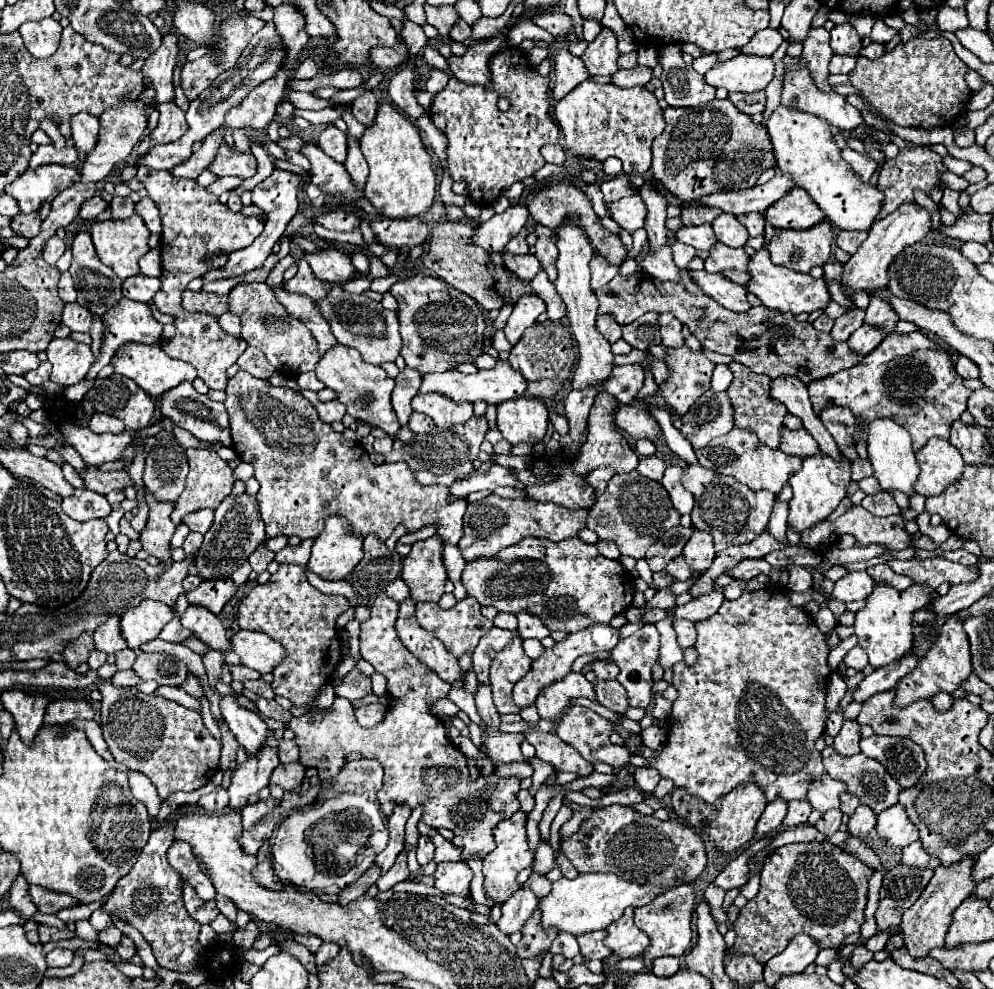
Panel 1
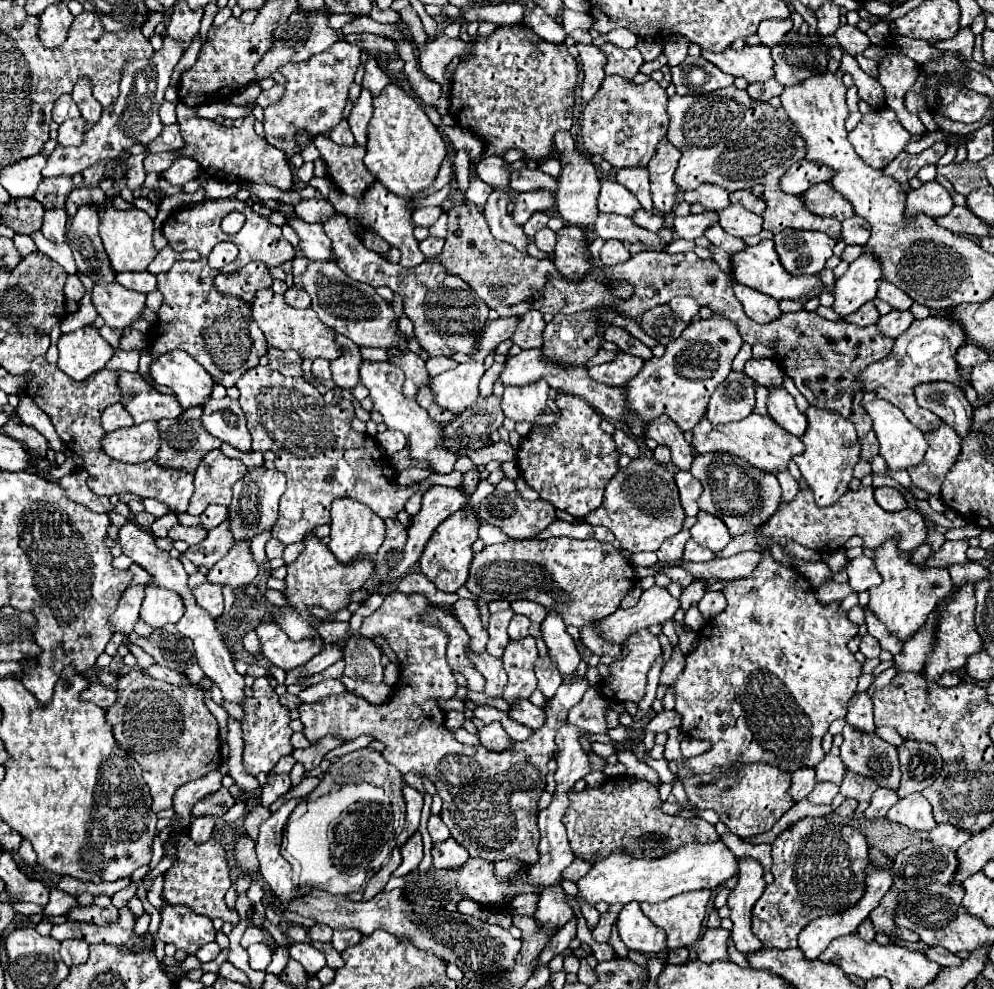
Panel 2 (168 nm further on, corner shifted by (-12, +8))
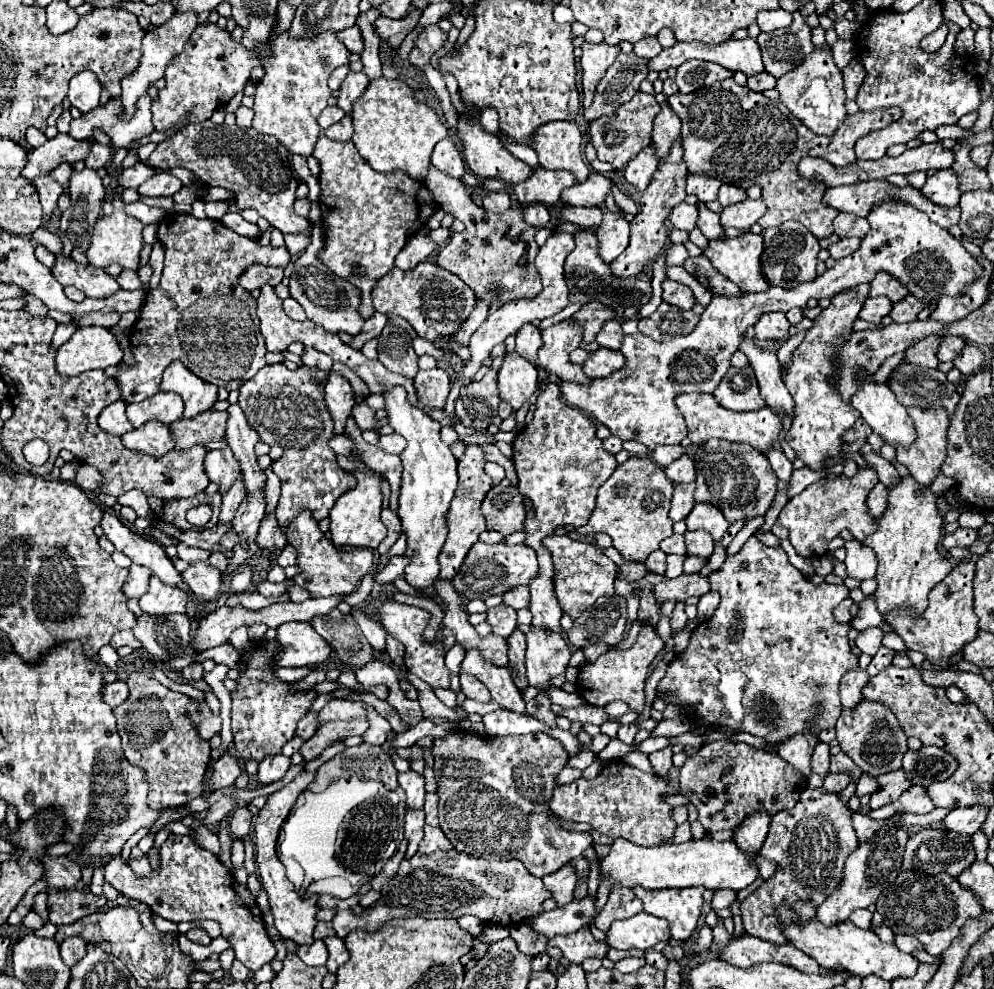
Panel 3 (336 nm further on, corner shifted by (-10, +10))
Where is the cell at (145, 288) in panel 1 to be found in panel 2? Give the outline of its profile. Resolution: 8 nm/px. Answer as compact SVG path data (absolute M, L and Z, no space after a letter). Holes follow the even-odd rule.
M118 272L116 282L142 294L156 290L156 276L150 272Z

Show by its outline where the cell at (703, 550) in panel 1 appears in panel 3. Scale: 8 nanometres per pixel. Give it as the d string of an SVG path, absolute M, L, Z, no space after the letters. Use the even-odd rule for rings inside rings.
M696 504L686 518L686 524L688 530L706 530L716 542L724 536L730 526L722 512L718 512L718 508L714 508L712 504Z

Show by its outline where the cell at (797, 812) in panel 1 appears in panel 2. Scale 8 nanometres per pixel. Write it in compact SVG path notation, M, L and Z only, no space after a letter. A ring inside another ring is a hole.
M818 782L816 788L812 790L812 794L808 794L808 800L812 804L830 804L832 798L838 794L838 786L832 782Z

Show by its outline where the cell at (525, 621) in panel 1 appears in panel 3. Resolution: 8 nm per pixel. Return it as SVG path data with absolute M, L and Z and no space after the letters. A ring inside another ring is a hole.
M512 588L510 592L504 594L504 604L520 610L520 608L530 608L530 592L528 588Z

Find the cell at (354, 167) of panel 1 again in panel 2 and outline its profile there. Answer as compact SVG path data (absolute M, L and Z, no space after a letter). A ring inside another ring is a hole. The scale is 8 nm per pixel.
M362 88L360 98L354 102L352 112L348 116L348 124L352 128L356 144L360 146L366 146L366 128L368 128L370 118L372 118L372 94L370 90Z

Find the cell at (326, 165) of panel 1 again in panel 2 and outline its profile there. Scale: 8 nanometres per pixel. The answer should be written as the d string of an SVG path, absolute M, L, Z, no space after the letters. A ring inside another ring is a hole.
M376 182L376 186L370 186L362 200L356 200L354 196L344 196L342 192L338 192L334 186L330 190L330 202L334 206L336 212L346 214L348 218L356 218L362 226L370 228L380 235L391 247L400 248L402 258L400 264L404 268L412 268L418 266L426 260L426 256L422 254L422 250L418 248L418 240L414 238L412 226L412 200L410 198L396 198L396 194L392 194L390 190L386 190L380 182Z

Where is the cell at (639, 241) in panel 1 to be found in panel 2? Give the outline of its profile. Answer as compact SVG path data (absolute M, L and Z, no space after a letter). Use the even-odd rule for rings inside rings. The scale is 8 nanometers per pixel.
M622 168L616 174L618 184L626 186L642 204L646 212L652 214L652 198L650 198L650 182L648 182L648 168Z

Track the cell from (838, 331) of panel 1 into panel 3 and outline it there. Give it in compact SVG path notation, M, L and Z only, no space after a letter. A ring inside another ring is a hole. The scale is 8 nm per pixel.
M884 296L882 298L868 298L860 310L860 318L870 324L880 324L882 316L890 314L890 308L892 308L892 302L886 300Z

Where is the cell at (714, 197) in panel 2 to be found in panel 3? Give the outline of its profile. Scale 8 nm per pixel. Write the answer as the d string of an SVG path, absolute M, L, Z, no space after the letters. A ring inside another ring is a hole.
M688 176L686 192L694 194L700 202L712 202L712 200L718 198L720 186L722 184L716 178L710 178L710 176Z

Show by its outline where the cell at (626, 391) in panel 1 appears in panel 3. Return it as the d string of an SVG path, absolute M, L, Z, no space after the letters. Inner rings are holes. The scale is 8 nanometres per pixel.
M600 348L586 360L586 364L582 368L584 368L586 376L594 380L594 378L610 376L612 372L624 368L624 364L626 364L626 358L622 356L622 352Z

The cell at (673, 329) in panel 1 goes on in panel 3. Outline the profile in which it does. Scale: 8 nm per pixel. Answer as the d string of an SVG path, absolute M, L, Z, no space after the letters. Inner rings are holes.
M666 280L662 284L664 292L662 292L662 300L672 304L672 306L678 306L680 310L692 310L692 306L696 304L696 298L692 294L692 290L684 284L678 284L674 280Z

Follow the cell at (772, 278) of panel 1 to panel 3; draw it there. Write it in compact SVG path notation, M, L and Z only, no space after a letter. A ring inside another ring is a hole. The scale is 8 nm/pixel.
M746 232L740 238L710 240L704 256L742 292L764 292L770 288L770 282L762 272L762 252L762 236Z

